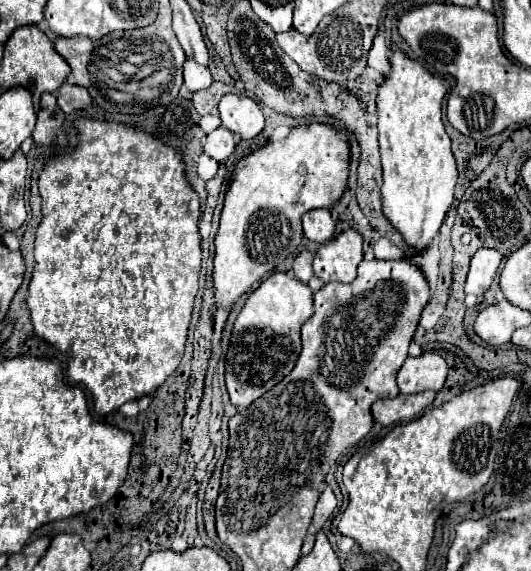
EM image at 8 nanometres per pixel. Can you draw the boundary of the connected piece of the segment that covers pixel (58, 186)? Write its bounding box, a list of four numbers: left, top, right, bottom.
[28,117,200,415]

